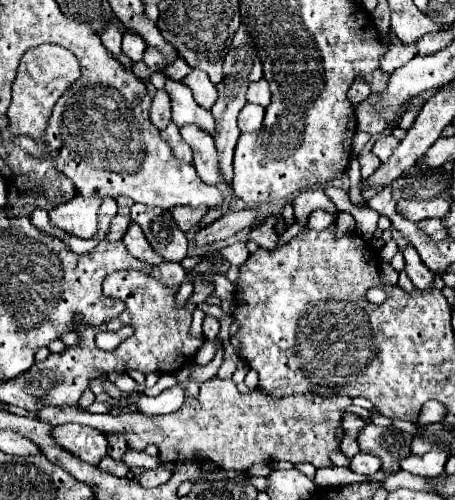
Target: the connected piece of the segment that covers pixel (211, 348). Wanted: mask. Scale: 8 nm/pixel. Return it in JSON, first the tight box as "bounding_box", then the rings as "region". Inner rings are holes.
{"bounding_box":[194,338,222,364],"region":[[[216,338],[216,340],[206,340],[204,342],[204,346],[202,346],[202,350],[196,354],[196,358],[194,358],[194,362],[196,364],[208,364],[214,356],[216,356],[216,352],[222,348],[222,338]]]}

